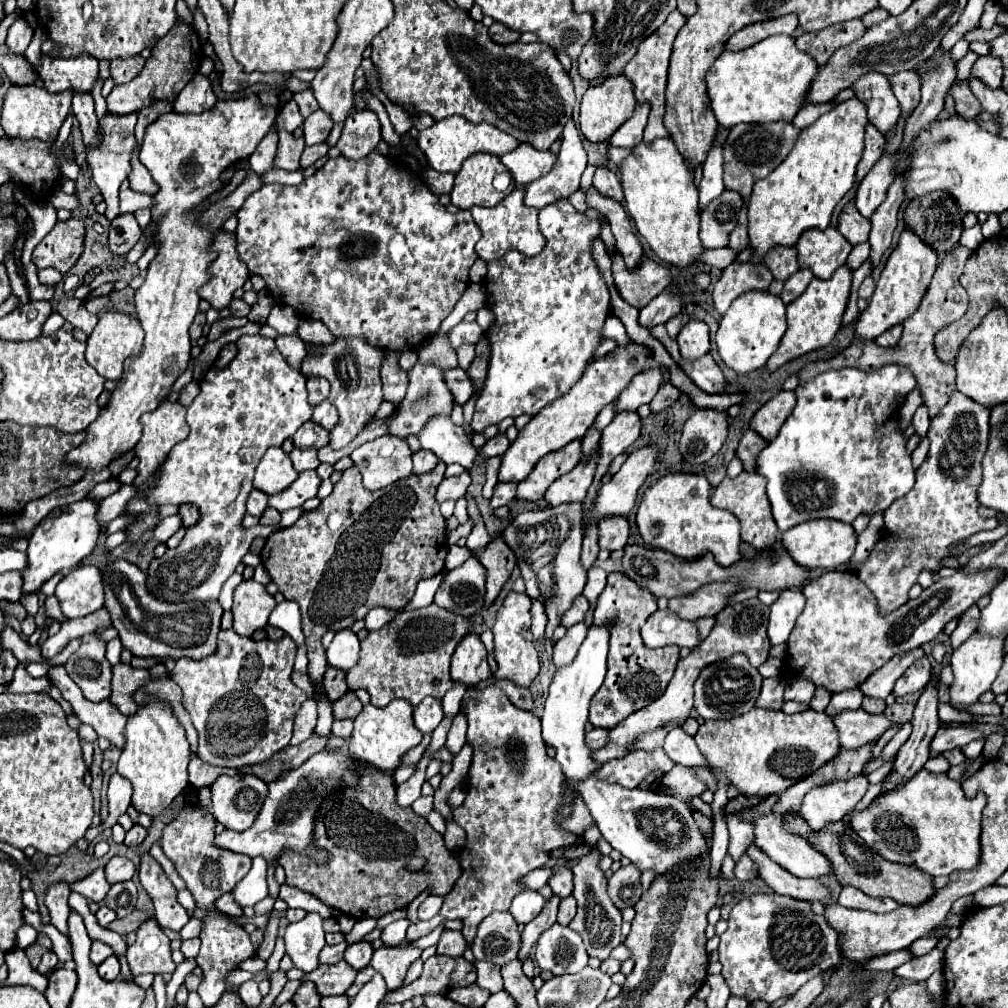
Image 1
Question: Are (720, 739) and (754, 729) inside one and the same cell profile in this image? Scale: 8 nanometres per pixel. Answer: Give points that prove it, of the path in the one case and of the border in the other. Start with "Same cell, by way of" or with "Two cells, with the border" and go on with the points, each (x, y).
Same cell, by way of (736, 742)

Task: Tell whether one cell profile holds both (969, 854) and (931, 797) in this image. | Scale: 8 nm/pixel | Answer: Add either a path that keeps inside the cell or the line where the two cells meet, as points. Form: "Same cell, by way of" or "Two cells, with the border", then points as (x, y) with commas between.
Same cell, by way of (949, 853), (932, 827)

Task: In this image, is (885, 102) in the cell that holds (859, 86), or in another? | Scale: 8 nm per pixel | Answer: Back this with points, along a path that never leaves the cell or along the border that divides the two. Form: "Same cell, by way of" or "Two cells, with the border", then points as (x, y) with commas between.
Same cell, by way of (873, 79), (887, 101)

